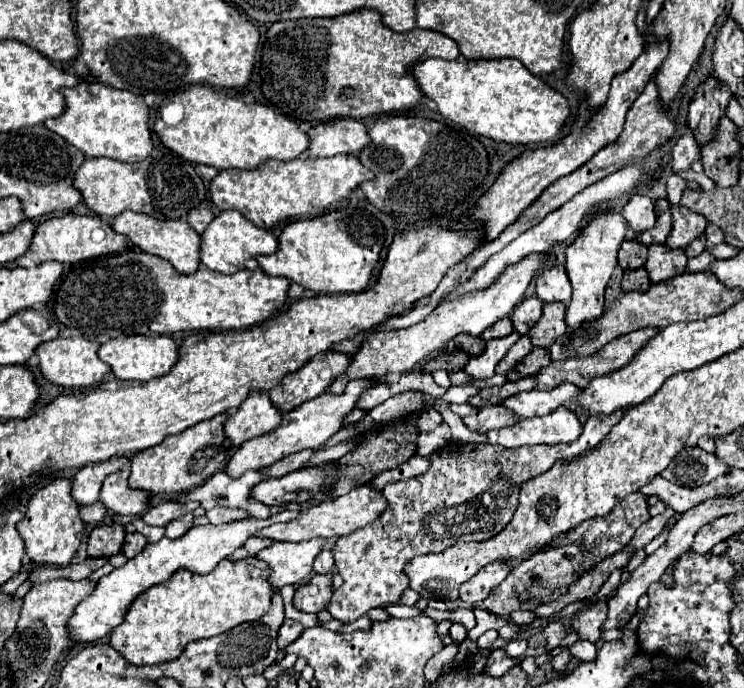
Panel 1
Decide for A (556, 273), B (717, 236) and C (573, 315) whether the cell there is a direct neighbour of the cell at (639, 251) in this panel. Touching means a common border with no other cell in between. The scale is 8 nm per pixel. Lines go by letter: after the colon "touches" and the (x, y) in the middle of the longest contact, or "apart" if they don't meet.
A: apart
B: apart
C: touches (619, 249)

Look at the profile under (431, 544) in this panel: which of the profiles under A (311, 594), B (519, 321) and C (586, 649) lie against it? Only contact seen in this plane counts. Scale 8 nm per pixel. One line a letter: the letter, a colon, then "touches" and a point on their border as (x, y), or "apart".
A: touches (330, 599)
B: apart
C: apart

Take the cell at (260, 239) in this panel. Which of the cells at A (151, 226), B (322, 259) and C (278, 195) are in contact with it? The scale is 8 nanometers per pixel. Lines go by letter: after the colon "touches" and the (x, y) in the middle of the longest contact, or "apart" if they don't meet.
A: touches (198, 249)
B: touches (269, 253)
C: touches (245, 218)

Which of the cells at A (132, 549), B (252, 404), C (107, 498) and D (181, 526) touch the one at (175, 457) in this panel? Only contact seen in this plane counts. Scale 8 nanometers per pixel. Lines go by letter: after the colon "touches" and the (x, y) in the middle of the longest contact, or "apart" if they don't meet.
A: apart
B: touches (224, 430)
C: touches (135, 488)
D: apart

